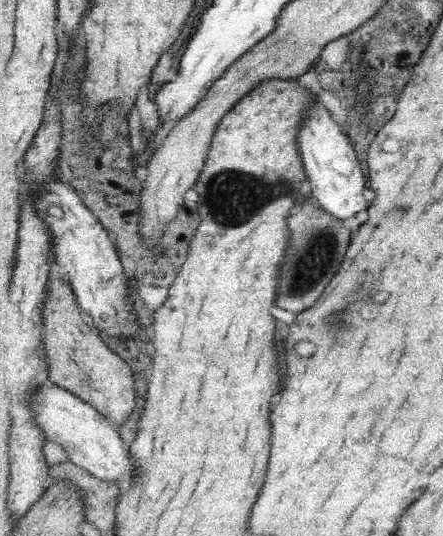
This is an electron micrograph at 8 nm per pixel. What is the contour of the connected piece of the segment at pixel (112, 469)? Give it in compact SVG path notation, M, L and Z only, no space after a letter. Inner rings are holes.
M53 383L40 386L40 390L34 394L32 407L38 425L46 433L46 440L60 444L70 462L100 480L117 482L122 488L130 488L134 484L135 477L139 476L140 466L134 462L131 449L126 448L126 442L120 438L118 426L94 408L94 405Z

